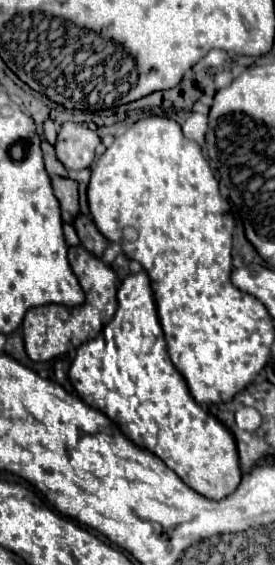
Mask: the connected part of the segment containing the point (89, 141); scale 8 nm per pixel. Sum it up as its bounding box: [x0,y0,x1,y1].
[56,123,100,171]

